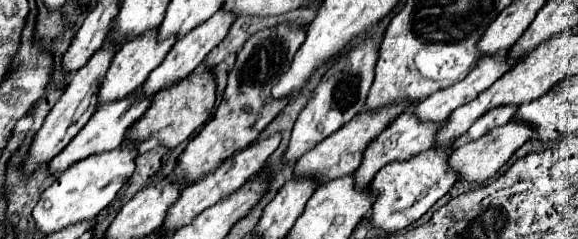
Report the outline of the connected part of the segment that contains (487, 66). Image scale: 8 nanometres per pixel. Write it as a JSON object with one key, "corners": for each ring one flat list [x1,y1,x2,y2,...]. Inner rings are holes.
{"corners":[[499,53,497,57,483,57,463,81,459,81,459,83,455,83,455,85,451,85,443,91,419,101,415,105,415,115,423,123,427,123,427,121,431,121,431,123,447,121,449,115,459,105,465,105,467,101,473,101,481,91,489,89,511,67,513,65,509,63,507,53]]}

